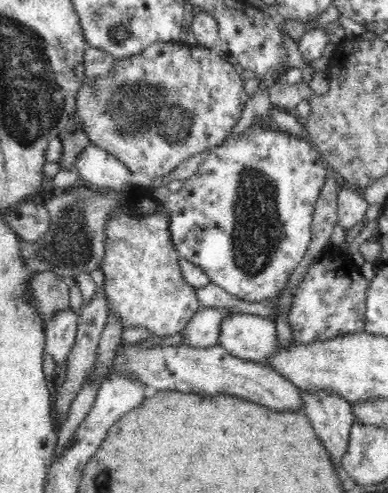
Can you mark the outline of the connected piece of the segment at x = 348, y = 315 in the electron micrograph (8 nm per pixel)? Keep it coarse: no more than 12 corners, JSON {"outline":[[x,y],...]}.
{"outline":[[325,247],[292,297],[293,342],[363,332],[369,281]]}

